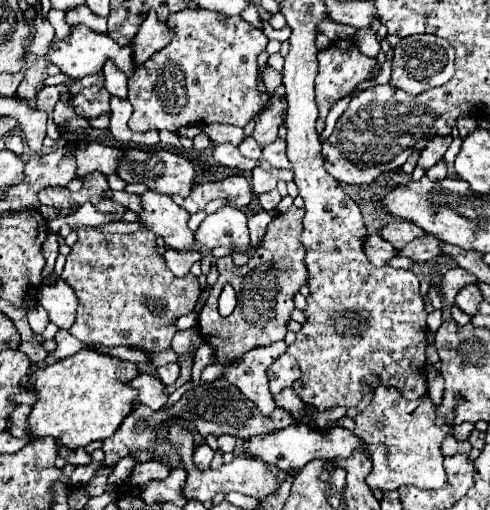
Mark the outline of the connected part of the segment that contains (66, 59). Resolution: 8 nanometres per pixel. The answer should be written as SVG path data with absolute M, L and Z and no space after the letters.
M82 24L72 26L72 32L68 38L60 40L54 38L48 50L48 60L60 68L62 74L70 76L70 78L84 78L86 74L98 74L102 70L102 64L106 60L112 60L126 76L134 74L134 64L132 64L132 56L130 56L130 46L118 46L110 36L106 34L98 34Z

